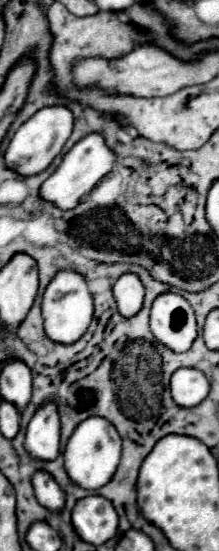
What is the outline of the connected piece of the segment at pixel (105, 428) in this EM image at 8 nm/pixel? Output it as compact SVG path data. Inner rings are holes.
M90 417L86 421L82 421L82 425L78 425L78 429L74 429L72 437L68 439L68 445L64 449L64 469L68 473L68 477L80 485L82 489L100 489L104 487L112 475L116 473L116 467L120 463L120 435L116 431L116 427L102 419L102 417Z

